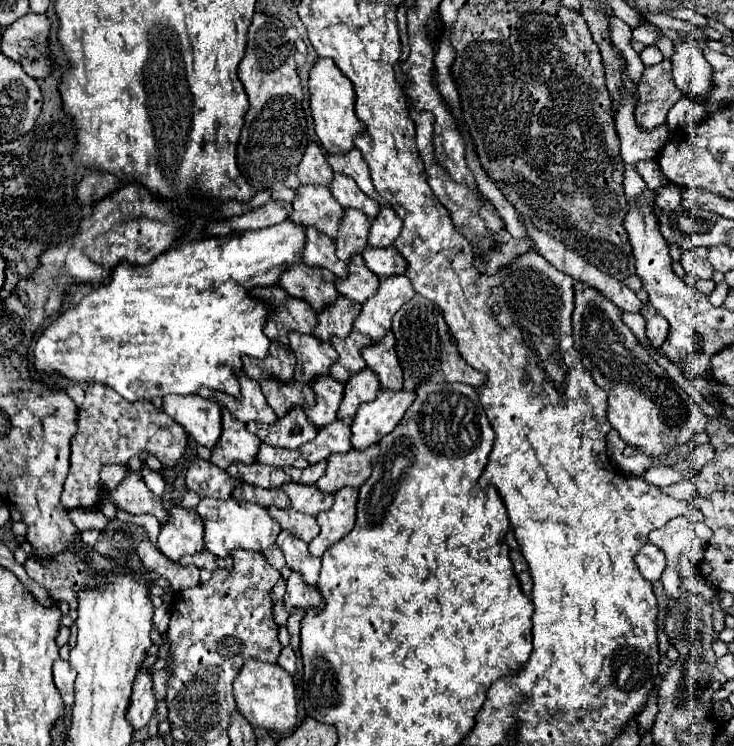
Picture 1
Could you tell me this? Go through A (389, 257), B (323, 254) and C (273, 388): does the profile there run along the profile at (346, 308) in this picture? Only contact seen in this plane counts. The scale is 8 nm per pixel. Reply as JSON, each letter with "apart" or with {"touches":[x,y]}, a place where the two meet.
{"A":"apart","B":"apart","C":"apart"}

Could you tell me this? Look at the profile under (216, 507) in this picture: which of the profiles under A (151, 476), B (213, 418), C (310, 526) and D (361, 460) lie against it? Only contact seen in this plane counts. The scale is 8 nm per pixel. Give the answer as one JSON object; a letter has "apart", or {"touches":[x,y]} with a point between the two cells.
{"A":"apart","B":"apart","C":{"touches":[273,518]},"D":"apart"}

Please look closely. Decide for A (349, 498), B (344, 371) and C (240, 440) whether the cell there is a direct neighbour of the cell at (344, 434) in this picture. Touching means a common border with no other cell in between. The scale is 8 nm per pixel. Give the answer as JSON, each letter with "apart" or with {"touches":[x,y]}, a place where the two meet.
{"A":"apart","B":"apart","C":"apart"}

